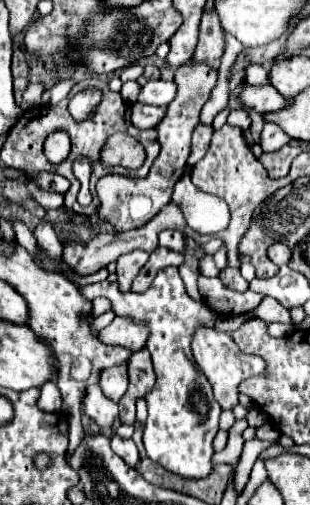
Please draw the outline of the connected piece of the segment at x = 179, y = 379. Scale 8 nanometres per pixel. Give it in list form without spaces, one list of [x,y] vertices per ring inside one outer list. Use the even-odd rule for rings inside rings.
[[[175,266],[163,268],[153,280],[147,292],[119,292],[117,282],[97,282],[89,286],[79,286],[81,294],[89,300],[97,296],[105,296],[113,304],[113,312],[117,316],[129,318],[135,324],[149,328],[149,338],[145,348],[151,352],[153,368],[157,382],[153,390],[145,396],[147,400],[147,422],[143,432],[143,444],[147,456],[167,468],[173,474],[183,478],[205,478],[211,472],[211,456],[213,456],[213,438],[217,434],[221,406],[215,402],[211,384],[207,376],[197,368],[191,354],[191,338],[195,334],[195,326],[213,324],[215,314],[209,310],[205,302],[195,302],[179,276]]]

